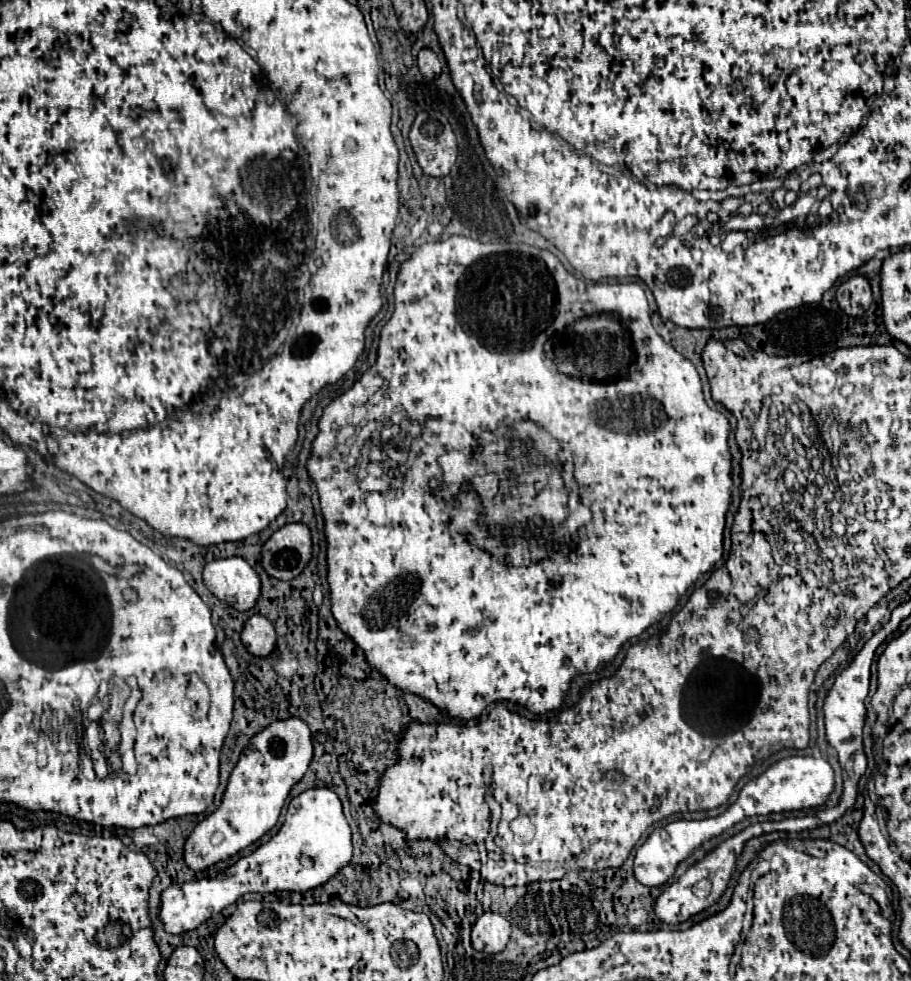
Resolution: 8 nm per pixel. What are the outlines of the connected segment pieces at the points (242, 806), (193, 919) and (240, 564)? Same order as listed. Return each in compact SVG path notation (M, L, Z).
M291 717L287 721L273 721L261 733L257 733L229 777L219 809L211 817L203 819L187 837L185 863L193 871L205 871L207 867L225 861L237 855L241 849L259 841L277 825L291 787L303 779L311 759L311 731L305 721L297 717Z
M327 787L307 789L301 795L297 795L295 799L291 799L291 803L287 807L287 815L285 815L283 827L279 829L279 833L269 843L263 843L249 857L239 859L233 867L227 867L217 877L207 877L207 879L183 883L183 885L167 887L161 893L161 913L159 913L159 917L163 919L167 933L187 933L187 931L193 931L201 923L205 923L209 917L221 913L227 905L235 903L245 893L277 893L277 891L303 893L303 891L309 891L309 889L325 885L327 881L337 877L337 873L345 865L349 865L351 851L353 851L353 847L351 847L351 829L349 829L349 825L347 825L347 821L343 817L343 809L341 809L339 797L331 789L327 789Z
M241 557L217 559L205 565L203 579L207 589L229 607L249 611L261 597L261 579Z

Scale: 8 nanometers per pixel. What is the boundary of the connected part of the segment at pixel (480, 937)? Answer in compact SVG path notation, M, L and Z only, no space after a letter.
M483 913L471 933L471 943L481 953L501 953L509 941L511 925L497 913Z

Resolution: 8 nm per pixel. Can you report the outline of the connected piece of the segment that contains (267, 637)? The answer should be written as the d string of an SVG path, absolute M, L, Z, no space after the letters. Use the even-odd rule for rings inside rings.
M253 615L243 627L241 641L251 655L267 657L277 647L277 633L269 619L265 619L263 615Z

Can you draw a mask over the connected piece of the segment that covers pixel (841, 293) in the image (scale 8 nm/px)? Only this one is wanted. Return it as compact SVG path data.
M853 275L847 281L843 281L837 287L837 303L847 315L859 317L871 305L869 281L861 275Z

